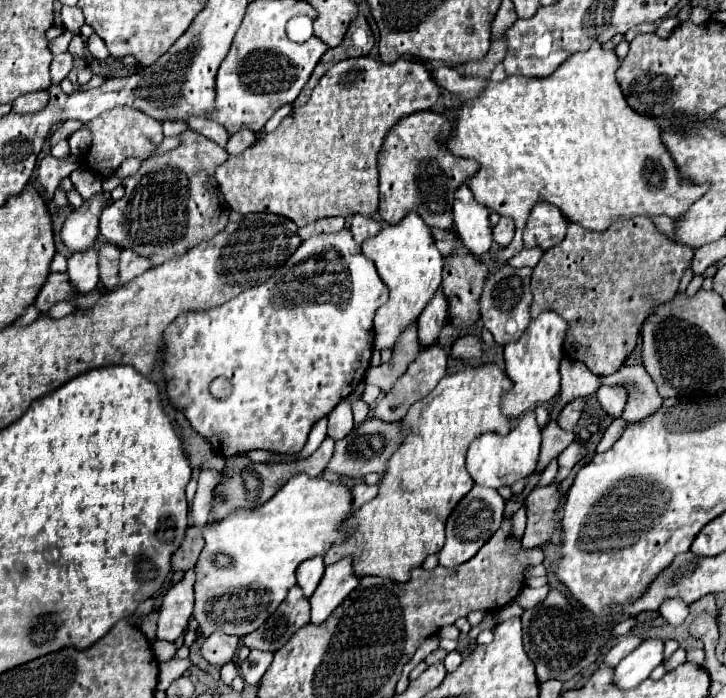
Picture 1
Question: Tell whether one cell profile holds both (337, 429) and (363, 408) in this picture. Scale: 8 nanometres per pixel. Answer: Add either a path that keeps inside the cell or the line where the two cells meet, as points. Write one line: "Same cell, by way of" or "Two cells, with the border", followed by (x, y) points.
Two cells, with the border (355, 426), (352, 412), (353, 401), (358, 401), (362, 399)

